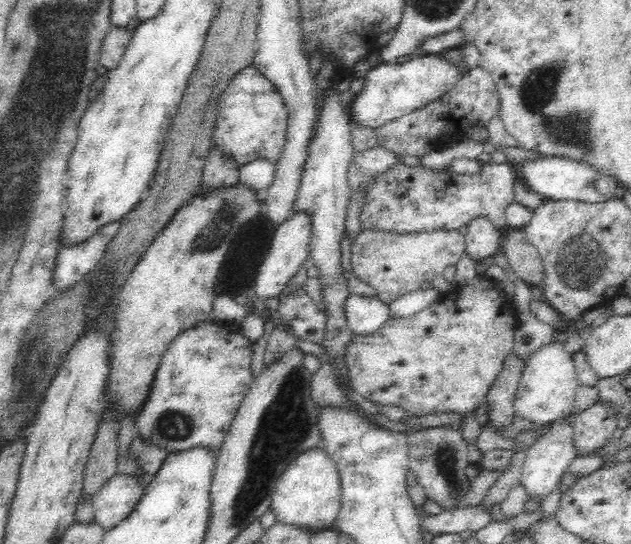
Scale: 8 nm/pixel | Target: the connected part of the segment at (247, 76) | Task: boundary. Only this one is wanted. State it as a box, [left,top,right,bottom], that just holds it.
[213,65,289,166]

